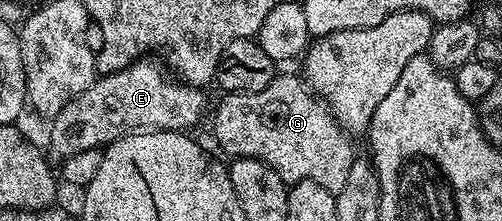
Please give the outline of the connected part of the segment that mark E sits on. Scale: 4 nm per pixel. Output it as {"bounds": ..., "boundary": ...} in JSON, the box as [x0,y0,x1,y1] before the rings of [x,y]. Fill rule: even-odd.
{"bounds":[49,59,206,159],"boundary":[[[139,59],[133,65],[124,67],[115,73],[99,76],[76,99],[72,99],[49,122],[51,158],[65,159],[72,155],[80,155],[80,151],[102,149],[114,141],[118,141],[127,133],[153,131],[156,129],[173,129],[175,131],[190,131],[190,128],[202,117],[206,109],[206,97],[201,88],[185,84],[175,79],[161,64]]]}

